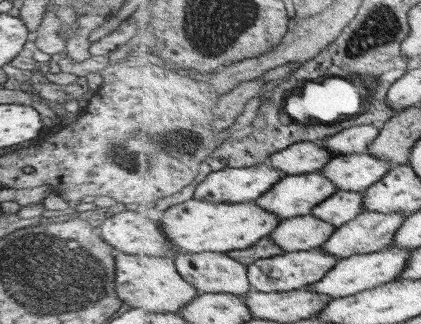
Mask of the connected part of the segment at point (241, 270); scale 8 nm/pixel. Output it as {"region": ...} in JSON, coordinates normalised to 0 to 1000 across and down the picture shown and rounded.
{"region":[[[499,778],[492,781],[423,781],[416,793],[420,830],[442,867],[456,873],[461,886],[470,886],[470,901],[532,901],[582,914],[603,895],[591,867],[589,824],[565,806],[565,799],[546,793],[539,781]]]}

